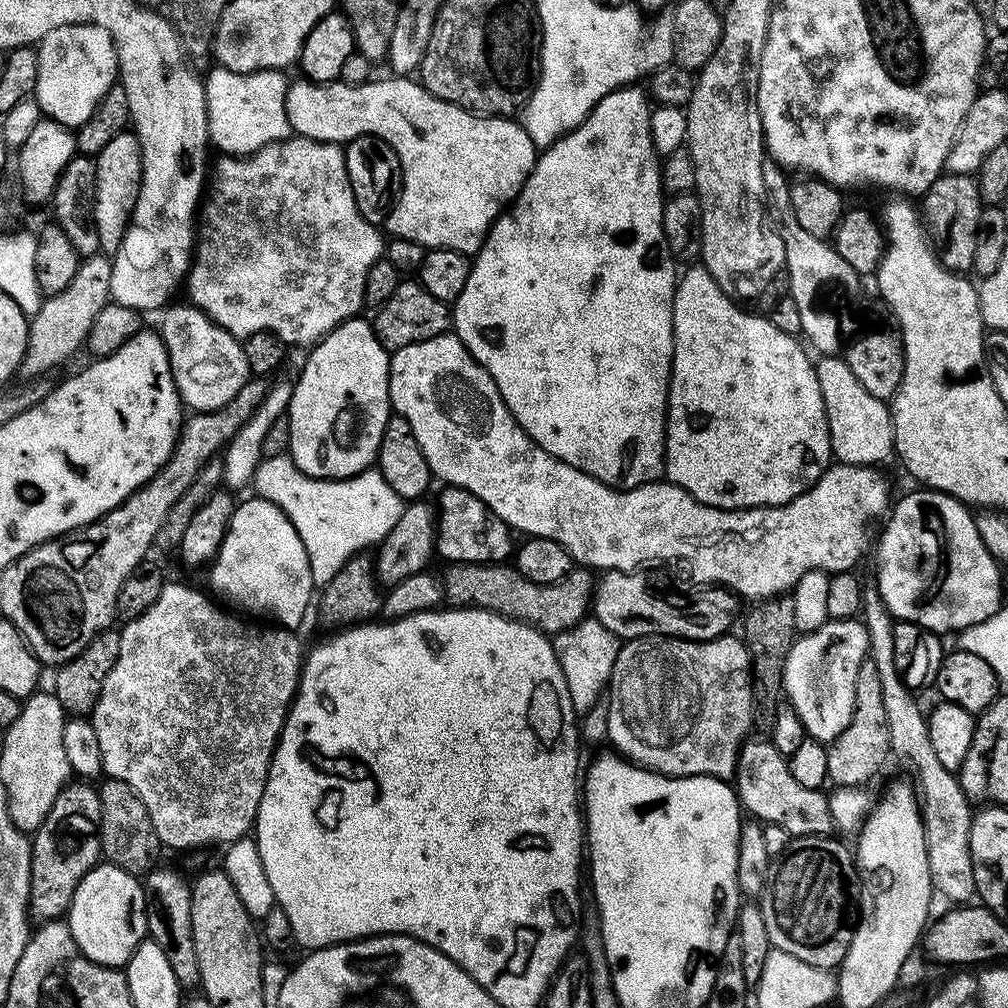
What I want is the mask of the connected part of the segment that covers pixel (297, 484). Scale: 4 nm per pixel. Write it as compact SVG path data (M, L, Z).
M288 454L263 457L252 475L251 487L256 488L259 499L274 502L298 530L317 586L330 582L351 556L379 545L405 510L400 496L390 490L390 482L378 470L360 472L348 480L315 480L298 470Z

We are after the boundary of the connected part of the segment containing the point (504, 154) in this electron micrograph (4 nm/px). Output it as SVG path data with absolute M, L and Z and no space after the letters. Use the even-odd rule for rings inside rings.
M391 78L376 80L373 84L299 79L289 83L284 99L288 126L295 135L341 146L359 136L379 136L398 154L402 183L394 210L389 211L386 217L389 237L413 240L428 250L449 248L465 254L479 252L488 229L501 215L502 209L519 196L537 162L538 149L523 123L516 121L515 124L515 119L503 116L470 113L457 104L448 104L430 95L415 79Z

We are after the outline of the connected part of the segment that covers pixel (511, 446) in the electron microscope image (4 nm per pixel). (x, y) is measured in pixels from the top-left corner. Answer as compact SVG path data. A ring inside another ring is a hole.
M455 334L426 338L426 342L414 342L410 346L402 346L396 352L391 353L388 361L388 393L390 394L393 413L406 418L406 422L410 422L410 430L414 430L414 438L418 438L418 446L422 446L422 454L437 481L444 480L440 482L454 488L470 490L470 494L482 498L482 502L486 502L486 506L490 510L494 510L494 514L498 514L498 518L505 520L509 528L517 533L524 532L525 537L541 536L558 542L572 555L573 561L577 565L585 564L588 568L600 568L599 570L611 570L613 572L635 572L645 566L652 566L648 564L656 564L661 560L664 564L681 564L682 567L688 568L693 582L696 583L693 585L696 586L727 588L729 592L735 592L737 597L740 598L745 598L744 596L756 596L752 598L779 596L791 593L802 578L802 574L818 571L831 574L855 569L857 567L855 564L860 560L860 551L864 548L864 527L867 526L868 519L871 516L882 515L881 517L883 517L890 508L888 492L884 489L884 480L880 477L879 471L881 469L879 467L839 462L828 467L822 474L822 478L818 478L818 482L814 486L810 486L802 494L798 494L798 498L769 508L715 508L714 506L706 506L695 500L690 493L682 490L678 485L667 482L643 484L640 488L627 490L612 488L608 484L598 482L590 474L586 474L582 470L578 470L574 466L546 454L546 450L542 450L542 446L538 446L538 442L534 442L534 438L530 438L530 434L526 434L526 430L522 430L522 426L514 418L514 414L510 414L510 410L506 406L494 378L490 378L487 370L472 357L470 350L466 350L466 346Z

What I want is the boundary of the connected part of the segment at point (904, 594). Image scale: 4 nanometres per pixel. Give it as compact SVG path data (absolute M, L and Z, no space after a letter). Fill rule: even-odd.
M919 491L902 497L897 504L895 501L887 517L888 525L876 544L874 586L880 591L882 602L892 611L896 620L909 620L937 634L956 634L961 628L986 622L986 618L1001 608L1001 565L990 554L990 550L986 550L978 534L975 515L965 505L944 492Z

